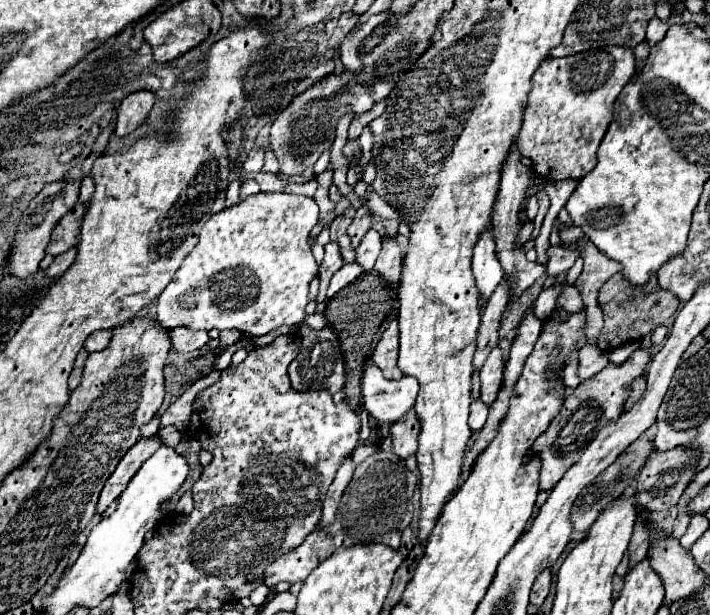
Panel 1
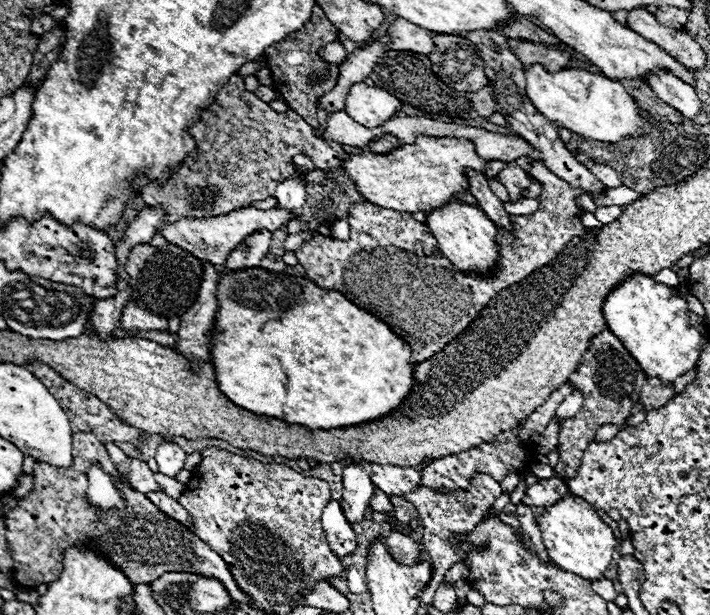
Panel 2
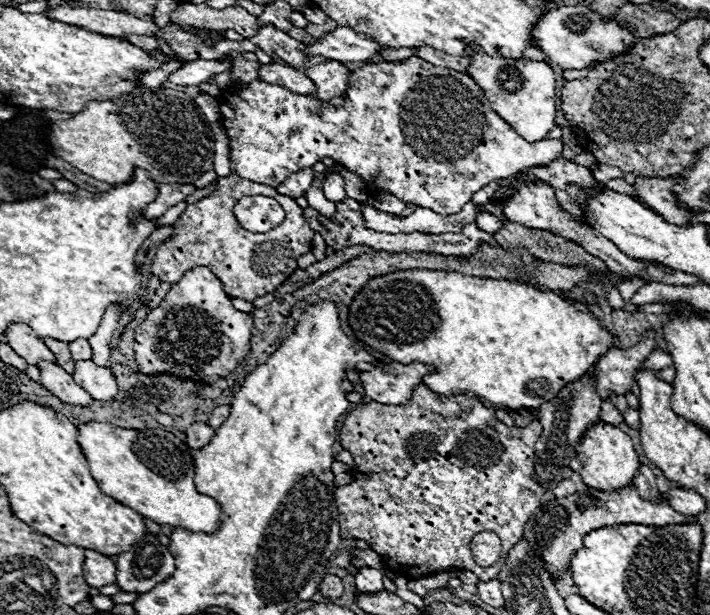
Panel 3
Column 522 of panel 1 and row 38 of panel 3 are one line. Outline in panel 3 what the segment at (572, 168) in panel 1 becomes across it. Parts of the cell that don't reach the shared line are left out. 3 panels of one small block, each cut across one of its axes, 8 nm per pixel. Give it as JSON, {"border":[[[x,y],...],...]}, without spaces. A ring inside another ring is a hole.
{"border":[[[124,36],[124,40],[132,42],[132,44],[140,46],[140,48],[144,48],[144,50],[158,48],[158,40],[154,36]]]}

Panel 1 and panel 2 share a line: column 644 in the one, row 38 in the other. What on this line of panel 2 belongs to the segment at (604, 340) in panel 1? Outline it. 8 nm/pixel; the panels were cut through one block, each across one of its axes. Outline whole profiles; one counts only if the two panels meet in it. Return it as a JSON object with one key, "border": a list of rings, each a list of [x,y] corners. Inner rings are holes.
{"border":[[[320,6],[312,8],[312,18],[306,24],[306,30],[298,30],[288,34],[282,42],[272,44],[268,50],[264,50],[264,60],[272,72],[272,80],[274,80],[274,90],[288,102],[288,106],[300,114],[312,128],[320,128],[318,116],[316,116],[316,102],[322,94],[330,92],[336,86],[336,78],[340,76],[338,66],[334,64],[326,64],[320,60],[318,50],[330,42],[336,40],[338,30],[332,26],[332,22],[328,22],[326,14],[320,10]],[[286,54],[290,54],[292,64],[286,62]]]}

